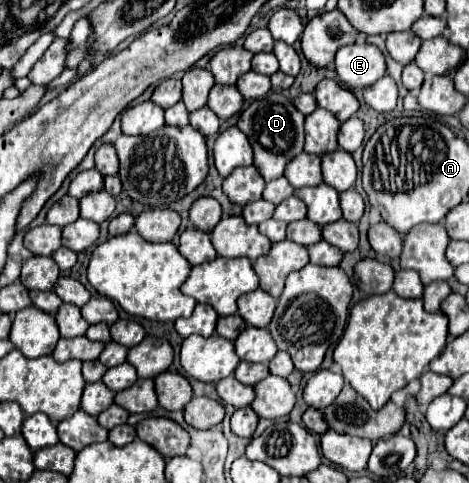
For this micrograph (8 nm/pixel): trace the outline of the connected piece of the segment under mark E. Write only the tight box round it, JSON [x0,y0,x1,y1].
[336,43,386,89]

